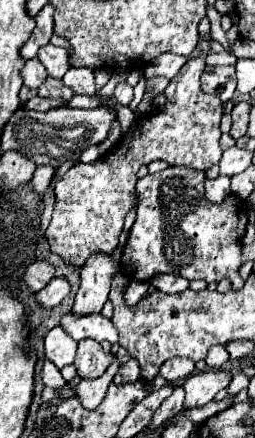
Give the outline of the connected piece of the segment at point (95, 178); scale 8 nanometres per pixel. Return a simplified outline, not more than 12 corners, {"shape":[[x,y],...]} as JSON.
{"shape":[[211,37],[165,89],[163,111],[55,187],[47,241],[81,267],[111,253],[155,159],[219,163],[219,97],[205,95]]}

